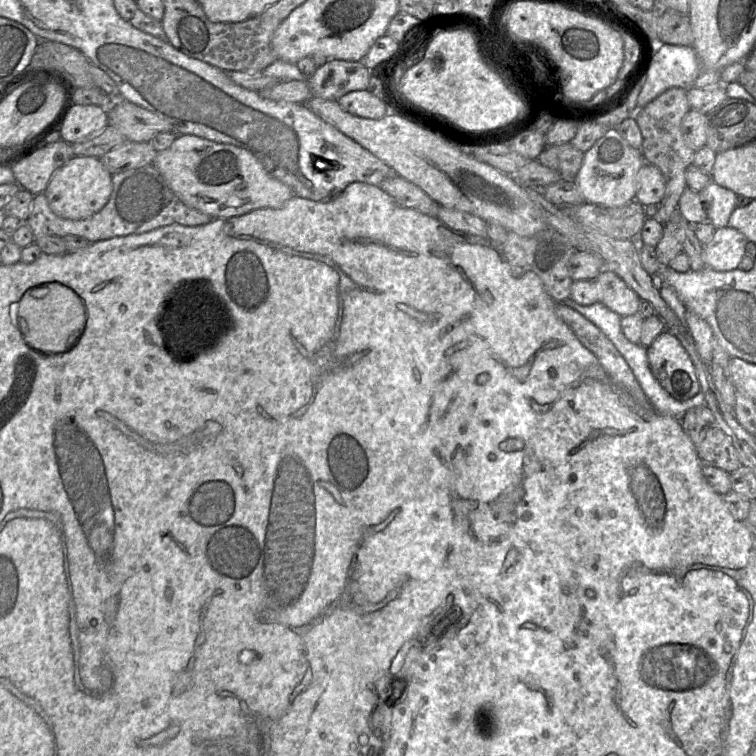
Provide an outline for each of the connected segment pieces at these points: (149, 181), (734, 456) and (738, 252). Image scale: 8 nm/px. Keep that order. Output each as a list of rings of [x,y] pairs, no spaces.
[[[153,164],[114,174],[112,185],[113,190],[106,205],[94,215],[80,220],[57,216],[50,209],[45,194],[36,194],[33,198],[30,215],[24,223],[31,228],[34,240],[41,236],[63,238],[68,235],[76,235],[94,243],[113,237],[142,234],[171,224],[194,227],[213,220],[211,216],[184,204],[168,187]]]
[[[707,405],[688,409],[681,424],[703,464],[731,473],[742,464],[731,439],[721,430]]]
[[[728,225],[716,228],[710,242],[703,245],[702,260],[705,268],[716,271],[737,269],[744,256],[748,240],[744,234]]]

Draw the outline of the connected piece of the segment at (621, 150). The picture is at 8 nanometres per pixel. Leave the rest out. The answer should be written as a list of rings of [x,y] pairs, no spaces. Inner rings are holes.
[[[612,127],[584,153],[582,165],[574,180],[586,202],[622,207],[635,200],[638,173],[644,163],[641,150],[632,147]]]

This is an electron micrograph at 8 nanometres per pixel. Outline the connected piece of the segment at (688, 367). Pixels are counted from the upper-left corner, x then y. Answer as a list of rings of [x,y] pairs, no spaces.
[[[664,330],[647,347],[653,376],[674,399],[688,400],[700,392],[695,366],[677,336]]]

